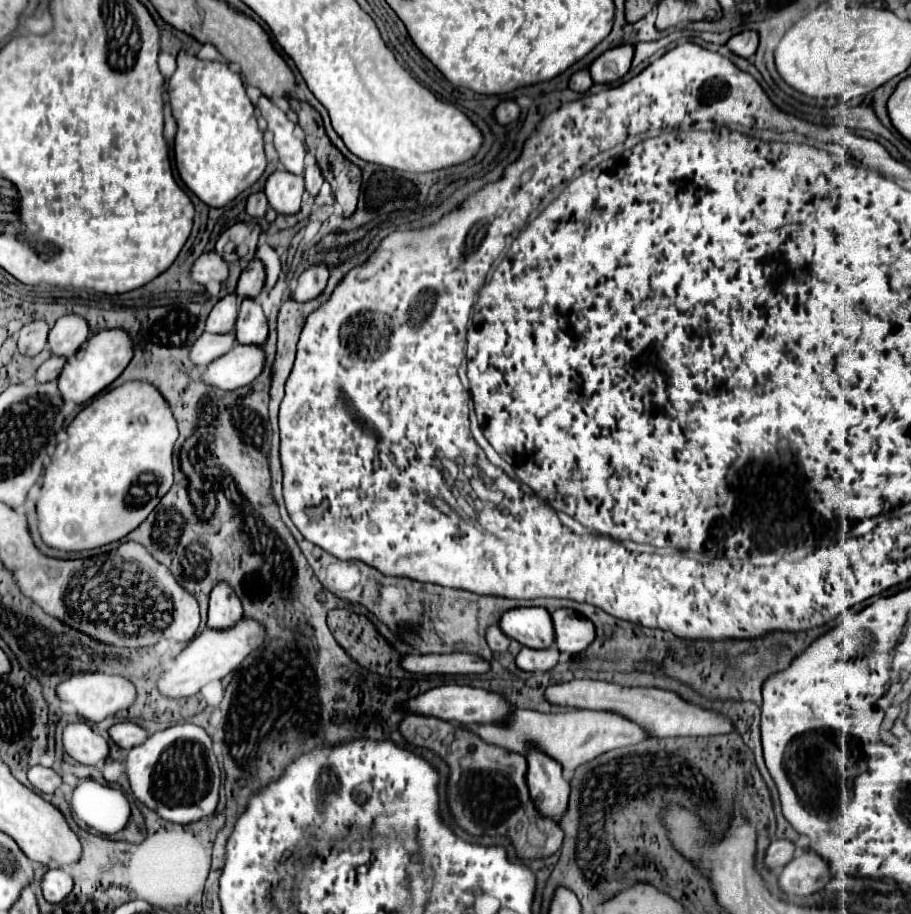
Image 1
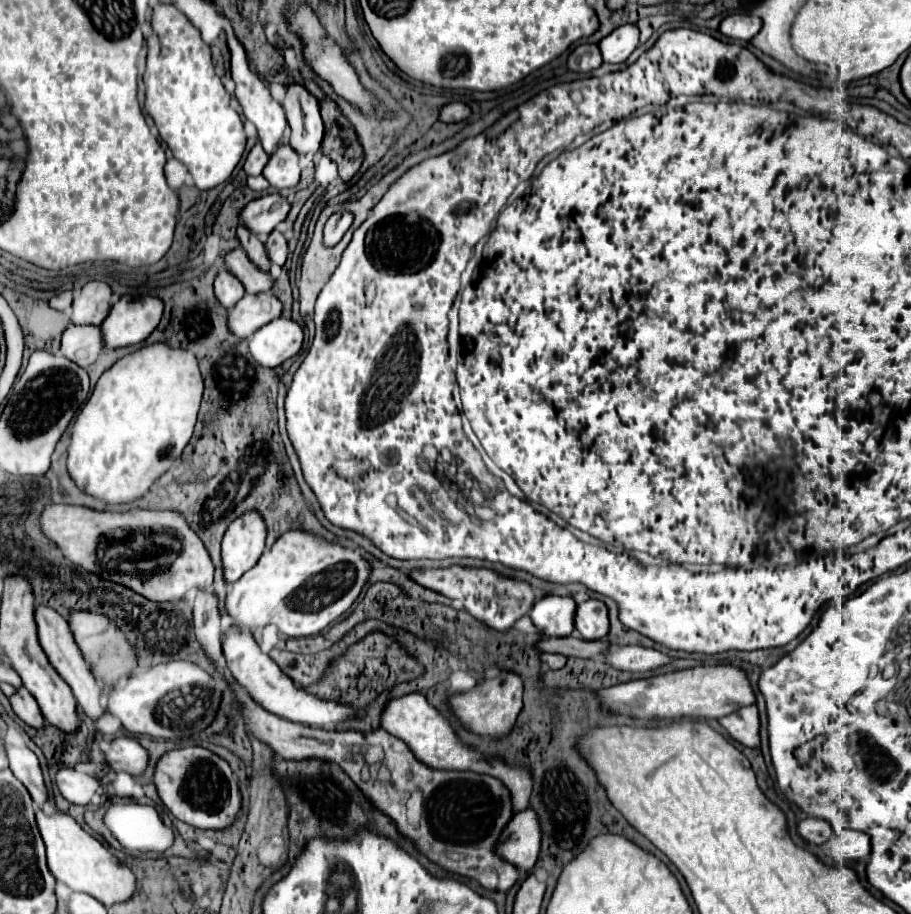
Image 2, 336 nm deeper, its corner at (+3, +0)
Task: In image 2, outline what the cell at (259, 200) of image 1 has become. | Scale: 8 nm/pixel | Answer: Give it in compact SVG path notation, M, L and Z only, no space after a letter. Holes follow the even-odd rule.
M255 144L255 146L253 146L253 150L249 152L249 156L247 156L245 164L243 164L245 174L247 174L247 176L259 176L259 174L263 172L263 168L265 168L267 160L269 160L269 158L267 158L267 154L263 152L261 144Z

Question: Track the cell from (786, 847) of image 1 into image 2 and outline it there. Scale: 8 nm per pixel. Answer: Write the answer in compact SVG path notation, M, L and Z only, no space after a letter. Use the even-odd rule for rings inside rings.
M805 818L797 824L797 834L809 844L825 844L833 836L833 828L825 820Z

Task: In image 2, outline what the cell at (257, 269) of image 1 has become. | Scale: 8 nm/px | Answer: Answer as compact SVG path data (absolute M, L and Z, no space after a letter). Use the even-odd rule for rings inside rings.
M273 230L265 242L265 248L267 248L267 256L273 264L277 266L283 266L285 260L287 260L287 242L283 238L281 232Z

